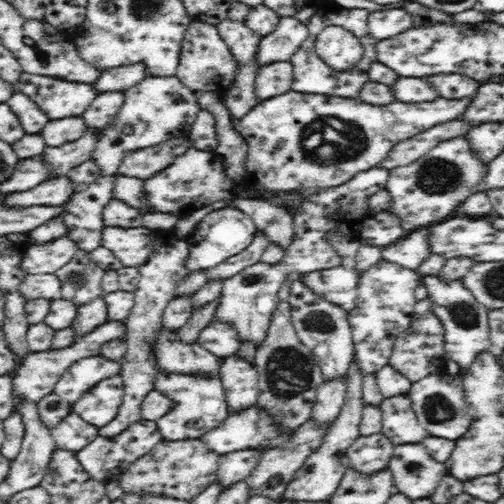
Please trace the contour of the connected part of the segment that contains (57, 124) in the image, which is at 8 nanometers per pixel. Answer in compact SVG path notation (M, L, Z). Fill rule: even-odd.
M81 115L52 120L41 131L47 147L60 147L66 143L75 142L88 131Z

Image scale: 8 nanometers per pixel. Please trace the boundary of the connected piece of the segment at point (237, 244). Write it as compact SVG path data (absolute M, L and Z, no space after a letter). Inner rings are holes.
M227 207L213 210L197 224L188 237L189 255L186 266L189 271L207 271L216 265L223 263L230 256L240 254L254 241L257 234L254 221L238 208Z

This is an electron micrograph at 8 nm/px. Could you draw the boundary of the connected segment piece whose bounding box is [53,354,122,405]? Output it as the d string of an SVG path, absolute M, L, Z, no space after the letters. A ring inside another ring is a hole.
M101 354L77 360L67 369L58 380L53 392L71 405L80 400L84 392L100 383L100 380L122 374L119 362L108 360Z

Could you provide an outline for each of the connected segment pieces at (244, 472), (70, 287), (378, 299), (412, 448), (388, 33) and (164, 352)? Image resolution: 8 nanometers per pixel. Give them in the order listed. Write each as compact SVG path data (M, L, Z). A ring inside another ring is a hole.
M242 449L236 452L222 454L218 459L217 480L223 489L245 480L257 467L262 449Z
M78 250L72 260L56 270L61 284L61 298L84 306L104 294L101 285L105 270L96 266L89 258L89 252Z
M385 260L372 264L360 275L357 303L349 311L348 320L355 346L354 358L364 374L375 374L389 363L395 338L411 325L417 301L414 290L420 284L421 277L415 269L404 268Z
M420 443L395 445L388 469L396 490L412 500L432 496L448 472Z
M401 7L371 12L367 20L369 36L378 41L400 34L412 26L412 17Z
M160 328L158 338L154 340L154 353L156 353L156 361L161 370L166 370L170 374L184 375L210 375L210 377L220 376L220 366L222 366L223 358L208 352L201 344L184 344L177 338L176 330L168 330Z

